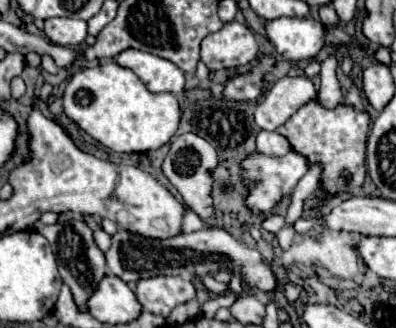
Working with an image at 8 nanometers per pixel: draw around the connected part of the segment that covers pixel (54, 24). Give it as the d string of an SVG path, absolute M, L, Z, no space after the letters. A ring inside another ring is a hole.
M48 18L44 32L54 44L76 48L84 44L88 36L88 26L80 18Z

